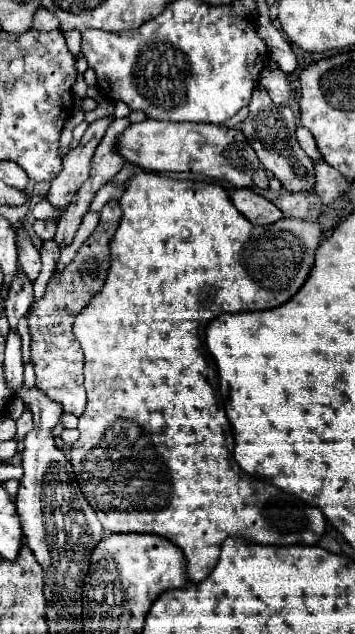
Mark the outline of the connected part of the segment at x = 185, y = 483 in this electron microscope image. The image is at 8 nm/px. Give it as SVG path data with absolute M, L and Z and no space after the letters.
M135 173L127 181L127 191L121 197L121 207L123 207L123 219L121 225L111 241L111 269L107 275L107 281L101 289L99 295L75 317L75 327L73 333L77 341L81 343L81 349L85 353L85 389L87 389L87 409L79 417L79 431L81 437L75 441L71 453L71 465L75 467L75 475L79 479L79 487L89 501L89 505L95 509L101 525L105 531L111 533L155 533L177 547L185 553L187 559L187 577L193 583L201 583L217 565L221 545L227 537L245 537L253 539L255 543L263 545L317 545L319 539L325 533L327 521L325 515L301 499L277 489L273 485L267 489L265 485L257 485L257 481L251 475L243 475L235 469L233 473L233 463L227 447L227 433L233 433L231 423L225 415L224 400L221 398L217 388L219 373L217 367L213 365L211 355L207 353L205 345L205 329L207 323L221 313L241 313L241 311L265 311L265 309L275 309L283 303L287 303L299 287L307 281L313 265L315 265L315 251L323 239L323 227L313 221L301 221L301 219L279 219L277 223L271 225L253 225L249 223L241 213L237 213L235 205L229 201L227 193L219 185L205 185L197 181L179 181L179 179L169 179L153 173Z

